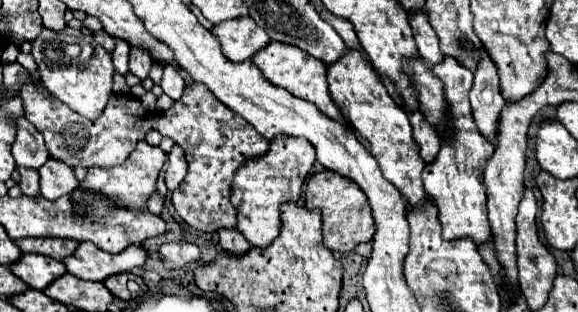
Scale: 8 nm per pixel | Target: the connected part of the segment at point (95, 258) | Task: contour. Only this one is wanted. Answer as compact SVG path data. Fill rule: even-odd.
M82 242L76 254L68 256L64 260L68 272L80 280L92 280L92 282L104 282L106 278L122 272L132 272L134 268L140 268L148 260L148 252L142 246L128 246L120 254L108 254L100 248L96 248L92 242Z

